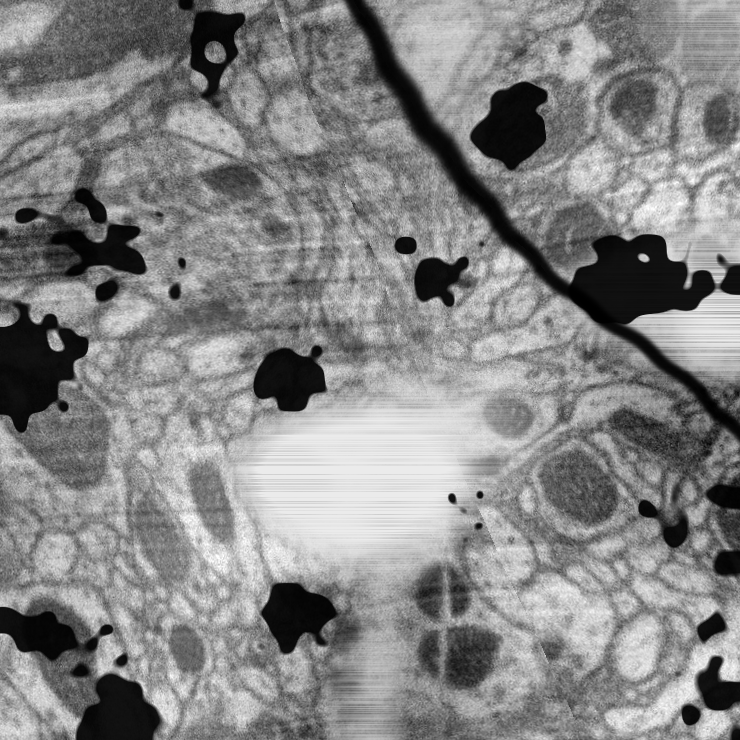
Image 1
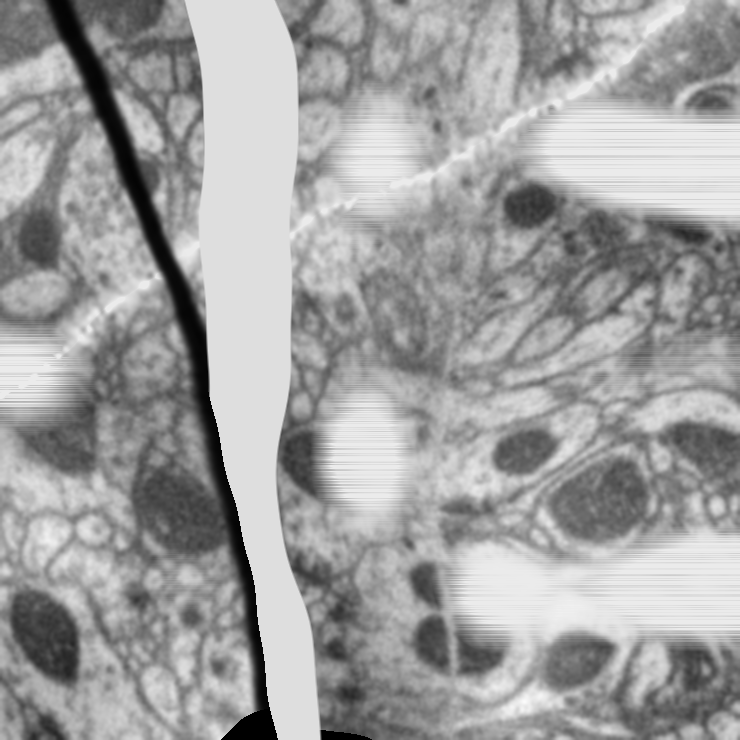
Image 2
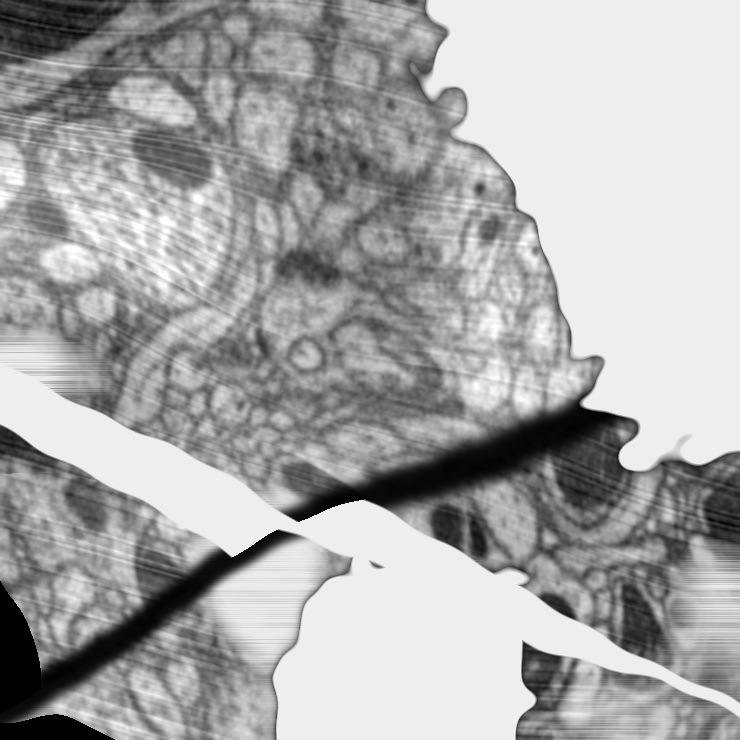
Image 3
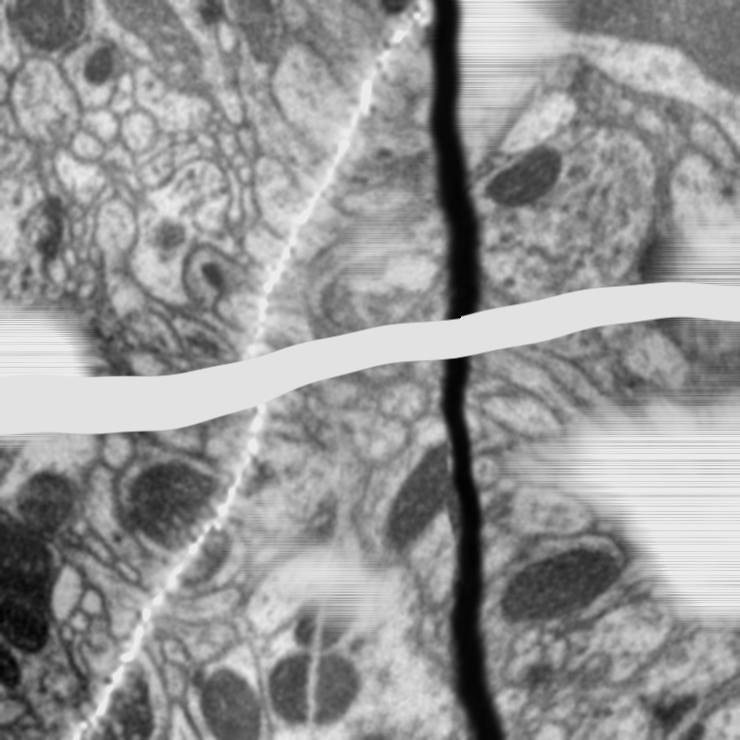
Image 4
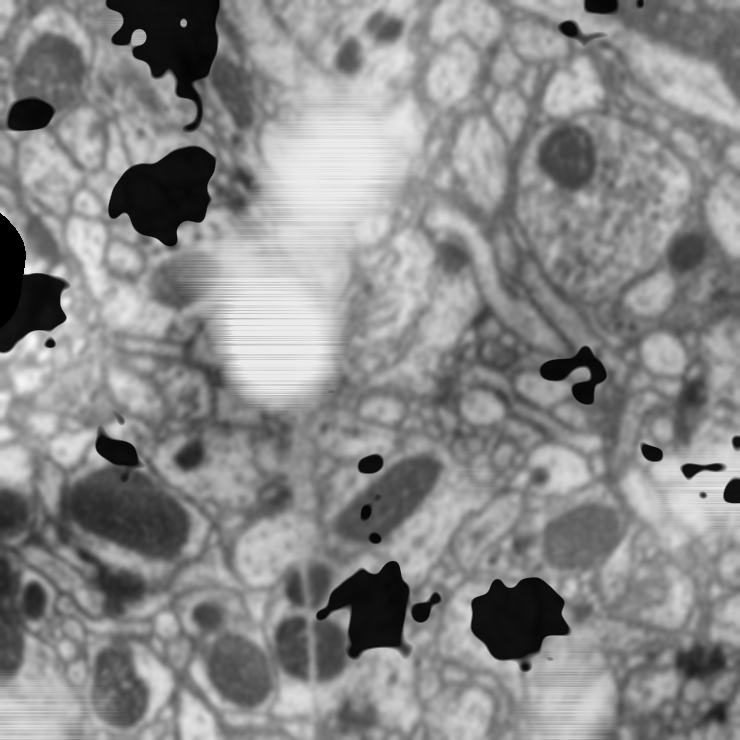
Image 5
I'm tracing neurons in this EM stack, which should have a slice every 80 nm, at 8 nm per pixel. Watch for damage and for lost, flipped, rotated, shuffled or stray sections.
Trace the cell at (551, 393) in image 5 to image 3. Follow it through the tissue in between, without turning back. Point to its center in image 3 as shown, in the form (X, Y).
(189, 370)

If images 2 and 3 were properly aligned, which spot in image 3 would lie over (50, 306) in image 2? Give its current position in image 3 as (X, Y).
(76, 275)

